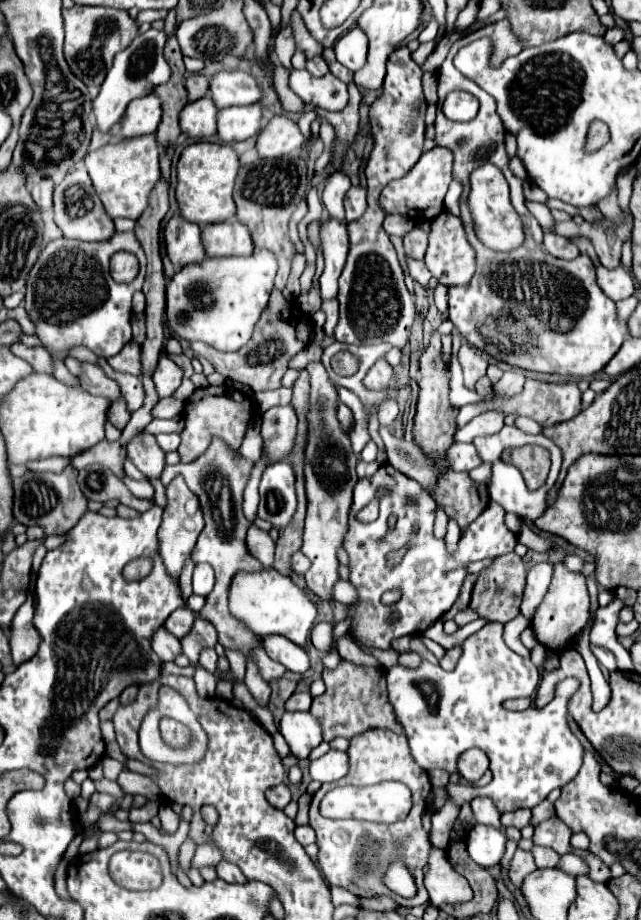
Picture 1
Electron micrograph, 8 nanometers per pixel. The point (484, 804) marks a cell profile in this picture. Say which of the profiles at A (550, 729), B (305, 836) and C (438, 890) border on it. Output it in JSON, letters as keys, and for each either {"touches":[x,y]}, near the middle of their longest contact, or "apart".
{"A":{"touches":[491,800]},"B":"apart","C":"apart"}

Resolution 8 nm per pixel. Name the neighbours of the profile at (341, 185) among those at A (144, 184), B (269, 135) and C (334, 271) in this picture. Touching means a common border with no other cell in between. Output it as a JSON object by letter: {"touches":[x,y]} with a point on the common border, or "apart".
{"A":"apart","B":"apart","C":{"touches":[335,217]}}

